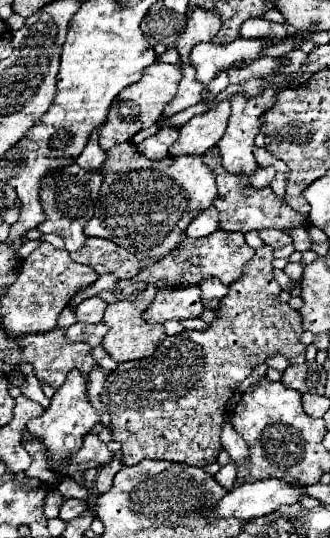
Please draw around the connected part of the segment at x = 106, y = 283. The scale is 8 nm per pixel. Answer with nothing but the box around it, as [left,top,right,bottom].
[89,274,119,294]

